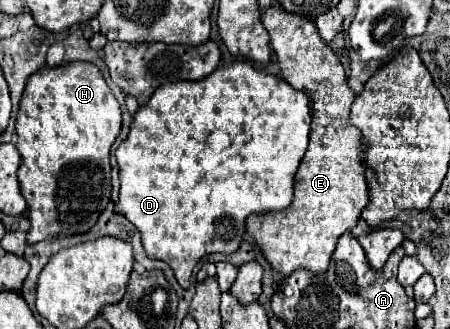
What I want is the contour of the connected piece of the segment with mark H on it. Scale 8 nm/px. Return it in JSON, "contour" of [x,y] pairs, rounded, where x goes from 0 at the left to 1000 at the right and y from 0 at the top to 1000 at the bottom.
{"contour":[[[156,188],[142,201],[98,201],[80,231],[62,237],[44,334],[36,353],[36,450],[49,474],[40,511],[40,553],[49,596],[62,620],[67,699],[58,711],[62,742],[80,742],[107,723],[142,723],[196,705],[222,644],[244,614],[244,450],[267,407],[271,347],[267,322],[240,267],[227,219],[209,195]]]}

